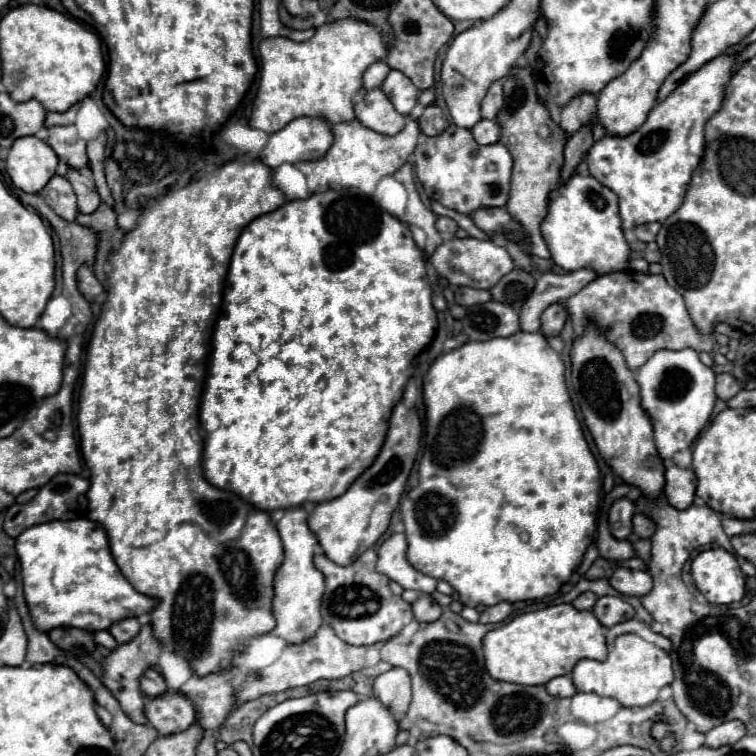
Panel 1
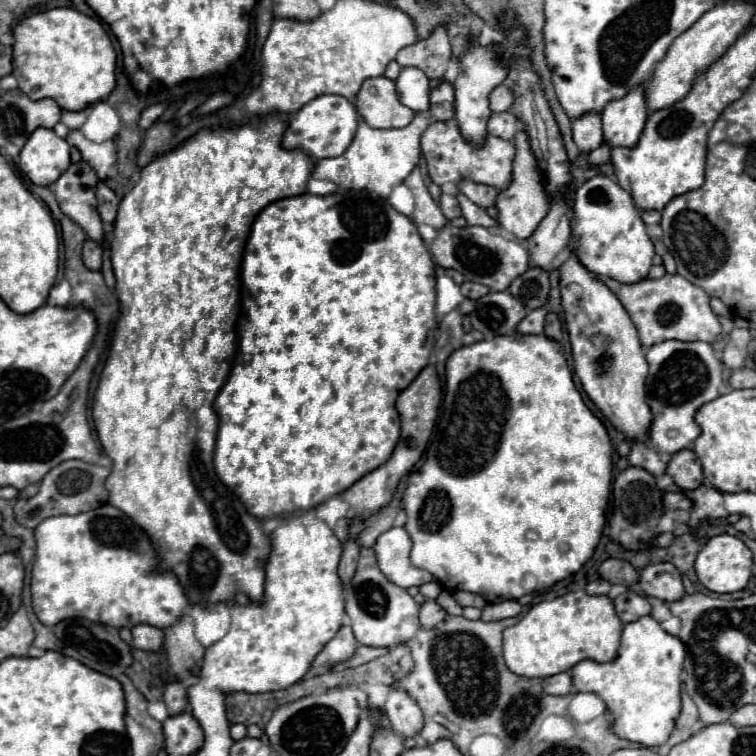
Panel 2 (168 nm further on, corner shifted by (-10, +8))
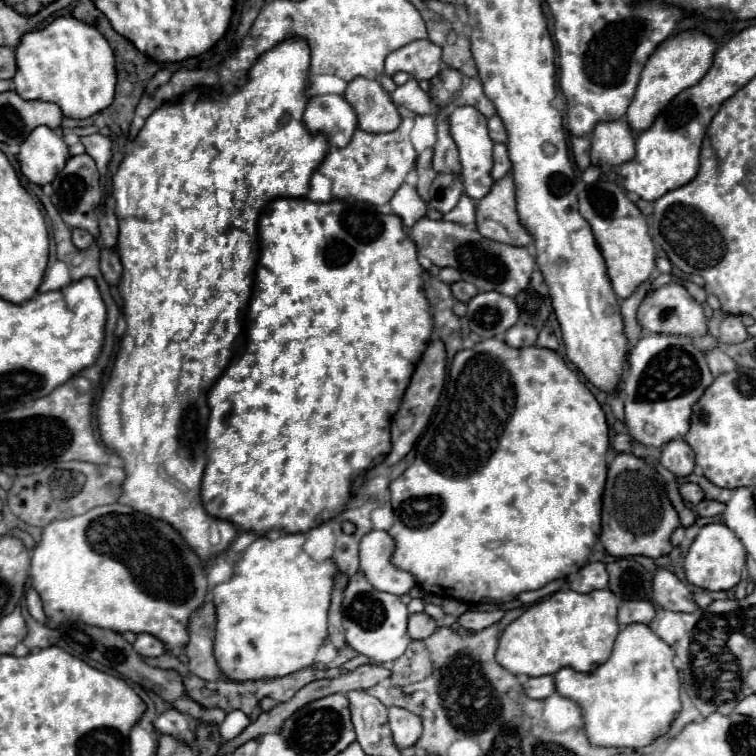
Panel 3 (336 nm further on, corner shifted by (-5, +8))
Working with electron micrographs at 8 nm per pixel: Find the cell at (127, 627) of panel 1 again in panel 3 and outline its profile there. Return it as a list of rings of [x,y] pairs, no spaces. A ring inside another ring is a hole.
[[[147,633],[137,635],[137,641],[133,643],[133,649],[135,649],[141,657],[157,657],[157,655],[167,653],[165,647],[163,647],[163,643],[161,643],[157,637],[147,635]]]

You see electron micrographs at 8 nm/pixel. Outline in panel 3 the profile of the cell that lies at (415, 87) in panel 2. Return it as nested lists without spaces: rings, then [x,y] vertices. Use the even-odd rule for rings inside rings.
[[[409,79],[405,85],[397,87],[395,93],[391,95],[391,99],[395,105],[407,107],[415,115],[429,115],[435,111],[431,97],[419,87],[419,83],[415,79]]]

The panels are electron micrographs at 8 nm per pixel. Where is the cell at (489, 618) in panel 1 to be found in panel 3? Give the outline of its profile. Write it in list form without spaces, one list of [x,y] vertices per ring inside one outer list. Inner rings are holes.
[[[501,609],[485,611],[485,613],[467,611],[459,617],[459,625],[463,629],[469,629],[469,631],[481,631],[481,629],[487,629],[489,625],[495,625],[503,615],[505,615],[505,611],[501,611]]]

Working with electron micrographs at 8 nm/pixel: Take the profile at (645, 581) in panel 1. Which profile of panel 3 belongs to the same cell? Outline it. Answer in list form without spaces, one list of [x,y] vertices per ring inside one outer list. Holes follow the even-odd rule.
[[[657,569],[653,579],[653,599],[669,611],[693,613],[697,611],[697,603],[693,601],[691,591],[667,569]]]

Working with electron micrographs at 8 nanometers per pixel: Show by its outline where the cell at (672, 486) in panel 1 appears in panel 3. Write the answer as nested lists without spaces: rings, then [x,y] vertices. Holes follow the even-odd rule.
[[[673,439],[663,445],[661,465],[677,477],[687,477],[689,473],[693,473],[695,467],[693,449],[689,449],[689,445],[683,439]]]

